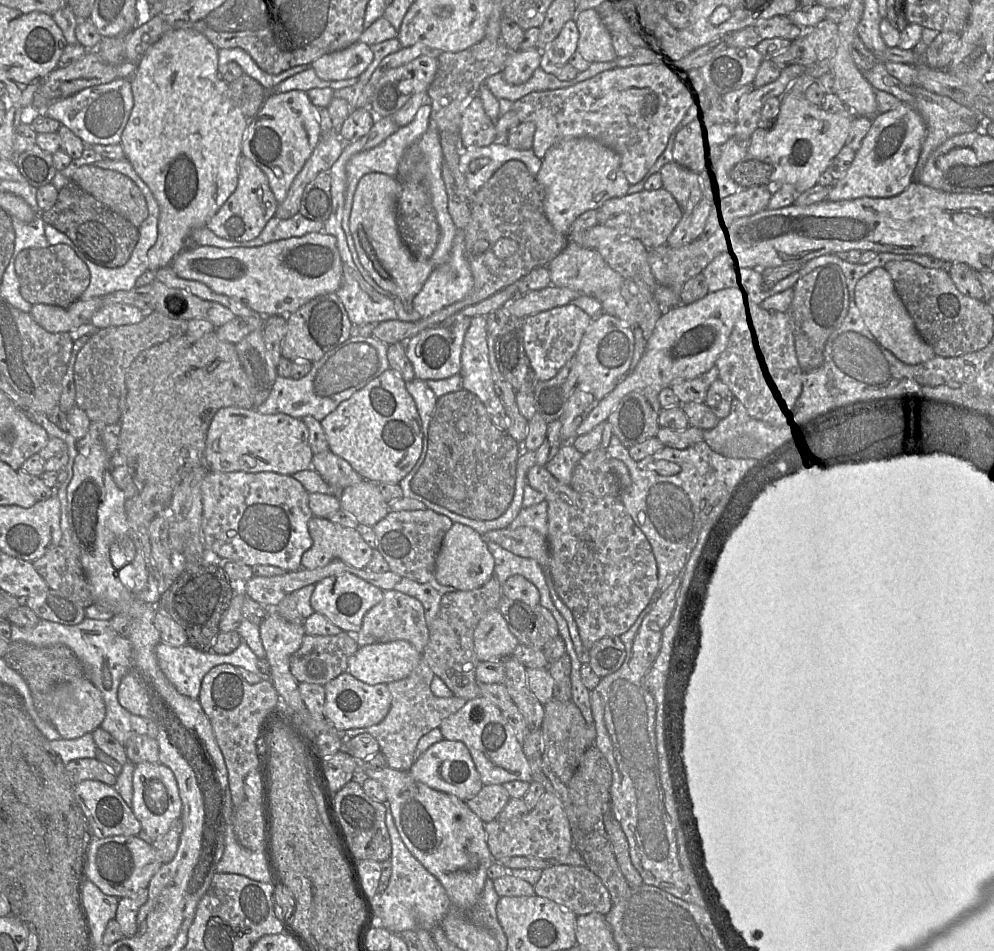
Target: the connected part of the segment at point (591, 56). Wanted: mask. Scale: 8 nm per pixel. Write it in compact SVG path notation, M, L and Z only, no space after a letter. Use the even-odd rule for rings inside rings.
M587 9L574 17L579 38L576 51L588 63L610 62L615 59L611 35L602 24L595 9Z

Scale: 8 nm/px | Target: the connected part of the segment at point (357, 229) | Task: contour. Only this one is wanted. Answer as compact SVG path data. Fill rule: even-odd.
M369 173L363 176L356 188L355 194L354 194L354 199L353 199L353 204L352 204L352 210L350 214L350 232L353 236L354 243L356 246L356 250L359 256L359 259L364 266L364 268L369 272L371 277L375 280L375 282L383 289L389 291L393 296L396 296L396 299L394 300L395 304L395 309L397 313L397 318L400 321L405 321L405 322L413 322L413 321L418 321L421 319L421 316L418 312L416 312L412 306L412 302L414 297L419 293L419 291L422 289L423 285L425 284L426 280L428 277L431 275L432 271L434 270L435 266L432 264L431 260L428 261L420 261L417 260L408 247L405 245L403 242L399 230L398 230L398 225L397 225L397 202L399 199L401 193L401 183L398 179L394 177L390 177L388 175L382 174L382 173Z

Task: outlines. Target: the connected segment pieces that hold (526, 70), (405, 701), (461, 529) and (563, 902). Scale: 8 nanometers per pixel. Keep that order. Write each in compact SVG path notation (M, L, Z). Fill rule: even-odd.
M535 47L524 51L507 53L502 76L512 85L520 85L529 80L533 72L539 67L541 51Z
M420 659L414 670L401 680L387 684L391 694L391 706L386 717L378 724L367 728L367 733L374 737L387 760L390 768L409 771L414 763L414 752L419 739L434 728L439 728L441 722L456 713L466 700L455 695L447 698L435 696L430 684L435 674L427 663Z
M453 523L446 532L436 557L433 576L438 583L456 590L474 590L482 587L492 577L494 558L483 537L472 528Z
M553 864L542 871L539 881L534 886L534 890L536 895L553 900L577 916L592 912L606 915L613 905L608 889L601 879L586 865Z

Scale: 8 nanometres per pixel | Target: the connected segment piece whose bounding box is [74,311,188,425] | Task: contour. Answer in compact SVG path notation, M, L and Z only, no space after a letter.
M159 312L145 313L144 319L132 325L112 326L97 330L79 351L74 364L74 383L76 388L75 404L82 409L90 421L103 422L106 425L120 422L126 404L126 373L138 355L171 338L185 335L188 321L170 319Z

